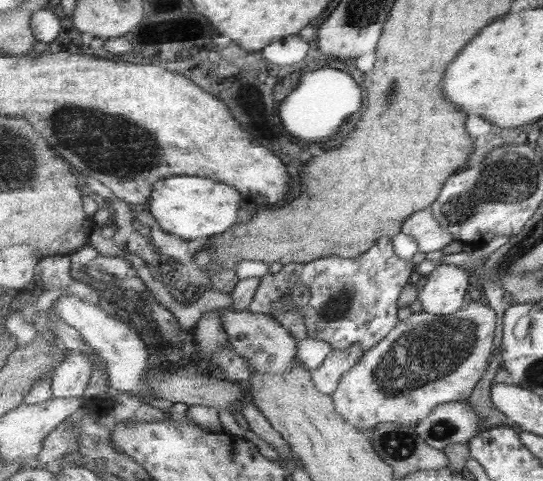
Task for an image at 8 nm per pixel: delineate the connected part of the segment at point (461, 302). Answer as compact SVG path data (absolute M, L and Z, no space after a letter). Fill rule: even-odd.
M442 264L427 276L427 282L417 294L417 299L423 304L423 312L447 316L467 306L470 289L467 268Z

